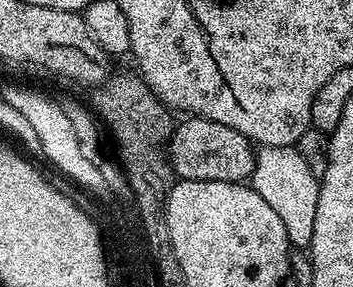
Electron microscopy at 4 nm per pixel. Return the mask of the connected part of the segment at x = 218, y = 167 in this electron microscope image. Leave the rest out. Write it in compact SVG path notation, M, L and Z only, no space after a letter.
M190 115L182 120L175 124L174 134L168 146L170 165L174 169L175 178L184 181L215 181L216 183L249 182L250 176L254 173L256 149L247 137L240 135L240 131L236 131L222 119L213 121Z

